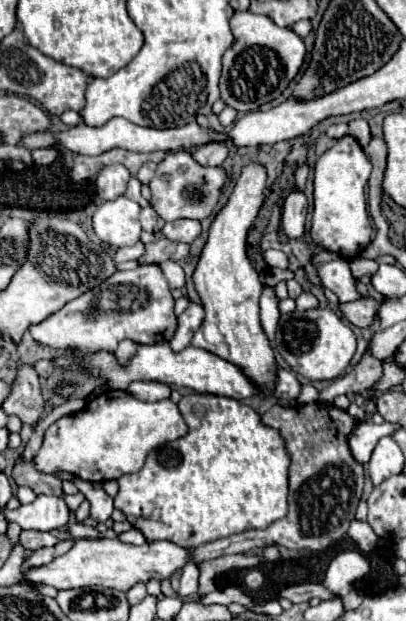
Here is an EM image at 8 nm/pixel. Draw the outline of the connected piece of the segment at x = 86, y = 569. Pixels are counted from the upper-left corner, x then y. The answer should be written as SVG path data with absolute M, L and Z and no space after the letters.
M96 538L96 540L76 540L74 546L64 554L54 558L46 566L36 566L24 572L24 580L28 586L38 588L38 586L54 586L56 590L66 590L66 588L84 588L84 586L104 586L104 588L114 588L128 592L134 584L138 582L148 582L150 578L164 580L170 578L170 574L176 568L182 568L186 562L190 562L188 550L180 548L172 542L146 542L142 546L132 546L132 544L122 544L118 538Z

